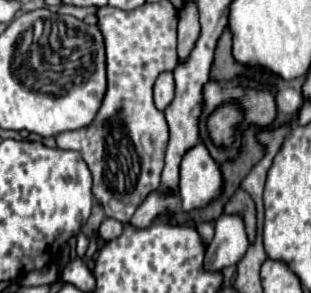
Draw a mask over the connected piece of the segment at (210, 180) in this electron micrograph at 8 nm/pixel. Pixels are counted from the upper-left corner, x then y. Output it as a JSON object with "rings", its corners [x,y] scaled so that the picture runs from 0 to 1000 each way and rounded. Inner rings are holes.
{"rings":[[[659,488],[614,502],[576,570],[576,672],[588,720],[614,720],[666,700],[711,659],[711,584],[672,529]]]}

